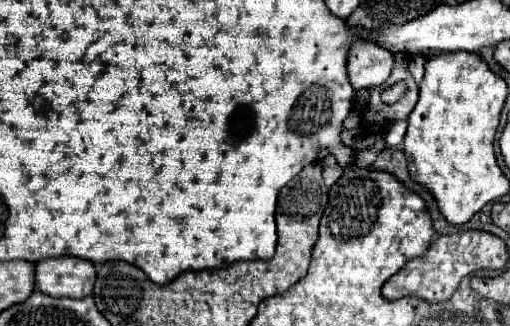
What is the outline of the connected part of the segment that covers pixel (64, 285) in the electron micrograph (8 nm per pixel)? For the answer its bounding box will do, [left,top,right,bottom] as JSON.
[34,256,96,298]

